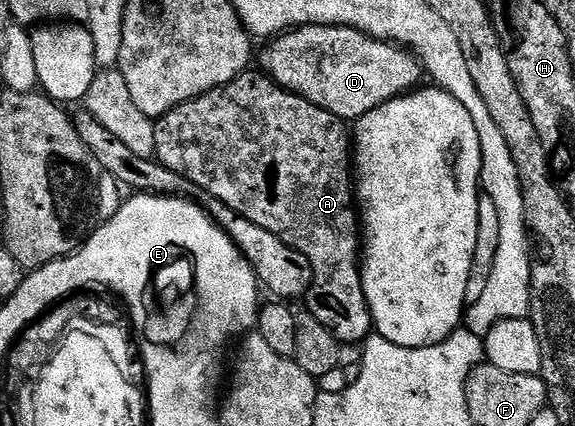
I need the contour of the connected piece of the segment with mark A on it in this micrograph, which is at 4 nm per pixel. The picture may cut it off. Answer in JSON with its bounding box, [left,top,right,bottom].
[154,69,372,344]

